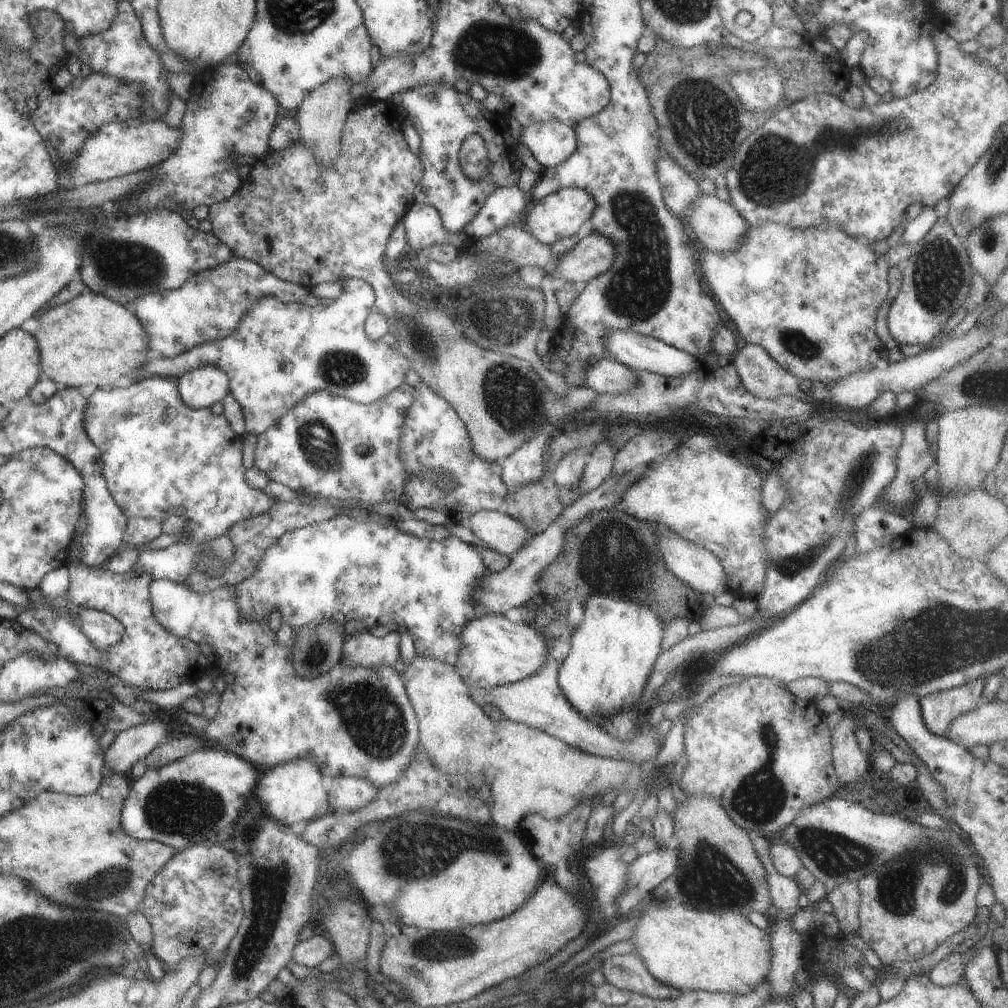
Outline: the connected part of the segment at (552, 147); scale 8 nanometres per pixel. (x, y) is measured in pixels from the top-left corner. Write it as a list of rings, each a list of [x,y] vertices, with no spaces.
[[[556,120],[522,126],[518,142],[531,152],[535,162],[543,168],[563,162],[571,156],[577,144],[572,125]]]

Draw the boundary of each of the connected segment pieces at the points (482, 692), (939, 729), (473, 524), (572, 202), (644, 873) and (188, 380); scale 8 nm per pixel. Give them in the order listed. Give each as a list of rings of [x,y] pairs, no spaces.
[[[547,658],[543,668],[539,672],[527,676],[527,678],[501,686],[467,688],[467,692],[469,698],[479,706],[493,704],[501,710],[507,720],[523,722],[527,726],[533,726],[533,728],[537,728],[537,730],[541,730],[545,734],[565,742],[565,744],[591,755],[641,764],[660,752],[663,740],[672,724],[674,724],[673,720],[664,717],[657,724],[651,725],[651,728],[640,728],[637,736],[631,738],[631,740],[617,740],[614,736],[609,736],[602,727],[589,722],[587,718],[583,718],[577,710],[573,710],[569,706],[569,702],[565,700],[565,696],[561,694],[557,684],[558,665],[553,659]]]
[[[979,676],[963,686],[940,690],[920,697],[923,726],[931,734],[944,737],[949,722],[955,716],[969,712],[979,704],[985,678],[986,676]]]
[[[497,511],[474,512],[464,525],[485,547],[508,557],[523,548],[523,542],[529,536],[517,520]]]
[[[577,187],[552,190],[541,200],[533,202],[529,210],[525,212],[525,219],[521,226],[537,242],[541,242],[541,244],[547,246],[553,244],[553,242],[557,242],[557,240],[561,240],[561,238],[573,236],[581,228],[581,224],[591,218],[593,208],[595,208],[595,202],[591,200],[591,196]]]
[[[674,844],[665,848],[651,849],[650,852],[637,855],[627,864],[627,882],[629,886],[617,894],[617,914],[625,914],[631,908],[639,904],[639,900],[645,900],[660,882],[663,882],[669,874],[673,874],[679,866],[679,848]]]
[[[215,366],[193,368],[177,378],[177,392],[189,408],[209,408],[229,392],[227,376]]]

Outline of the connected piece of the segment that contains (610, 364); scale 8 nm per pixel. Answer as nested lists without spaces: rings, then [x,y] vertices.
[[[601,358],[593,360],[583,368],[583,380],[581,387],[589,388],[595,393],[619,394],[637,382],[631,369],[615,360]]]

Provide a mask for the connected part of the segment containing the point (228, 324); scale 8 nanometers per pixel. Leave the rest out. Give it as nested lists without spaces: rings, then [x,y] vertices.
[[[233,257],[229,262],[193,274],[175,290],[161,290],[133,298],[124,307],[143,324],[151,355],[173,358],[203,342],[229,336],[243,314],[263,296],[273,296],[281,304],[301,304],[310,290],[265,272],[255,262]]]

